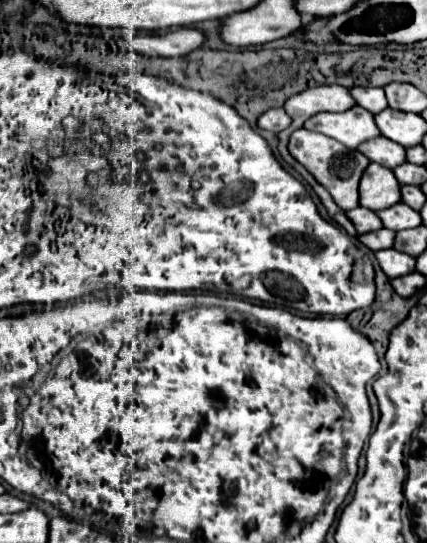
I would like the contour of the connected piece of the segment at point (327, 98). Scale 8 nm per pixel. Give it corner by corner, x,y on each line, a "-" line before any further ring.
337,84
309,88
301,94
295,94
293,98
289,98
285,102
285,110
293,118
293,122
287,130
279,132
279,152
281,152
283,160
287,164
291,162
293,156
287,150
287,142
289,142
289,136
305,124
305,120
309,120
313,114
319,114
319,112
345,112
345,110
353,108
355,104
357,102
351,96
351,92

